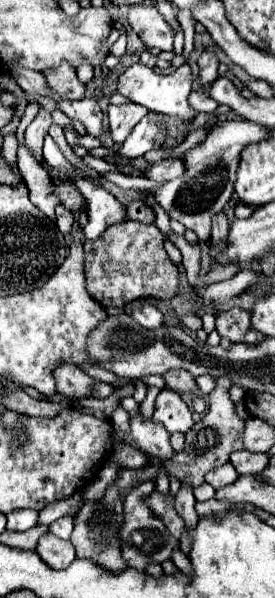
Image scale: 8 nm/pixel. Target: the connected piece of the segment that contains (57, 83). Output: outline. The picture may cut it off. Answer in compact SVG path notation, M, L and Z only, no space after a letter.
M61 64L59 68L53 70L45 70L43 72L47 86L51 88L51 92L55 96L59 96L61 100L69 98L69 100L81 100L85 94L85 84L79 82L77 72L71 64Z

